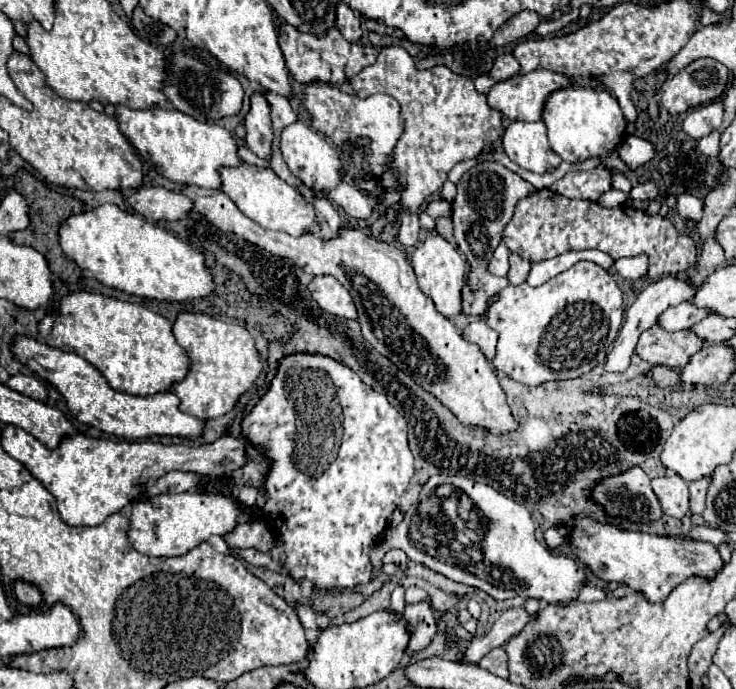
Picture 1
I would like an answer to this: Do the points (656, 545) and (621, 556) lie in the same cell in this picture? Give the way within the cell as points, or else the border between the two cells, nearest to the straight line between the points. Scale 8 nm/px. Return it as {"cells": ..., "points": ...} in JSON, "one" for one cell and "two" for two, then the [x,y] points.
{"cells":"one","points":[[645,549]]}

